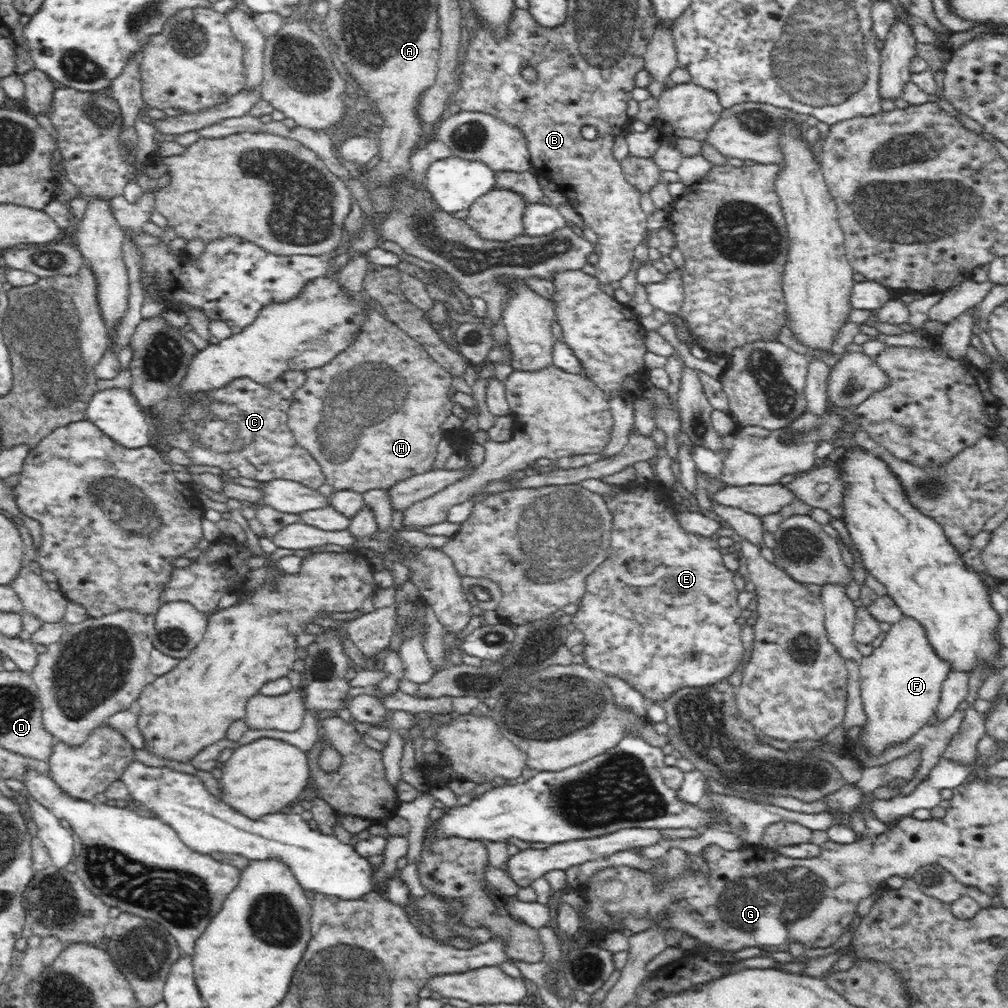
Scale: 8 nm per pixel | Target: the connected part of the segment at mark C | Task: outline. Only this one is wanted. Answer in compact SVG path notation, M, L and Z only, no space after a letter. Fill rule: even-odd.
M286 371L269 385L258 384L252 379L234 379L228 386L214 390L204 398L198 398L192 406L186 406L184 410L183 405L187 399L178 394L176 386L176 389L171 391L165 400L162 400L162 403L146 410L147 417L152 423L158 423L160 428L164 429L162 444L168 444L172 449L180 449L192 461L192 464L216 466L224 472L234 469L238 471L239 476L265 482L274 479L296 481L316 490L327 482L326 477L316 460L296 442L287 422L288 409L294 400L294 392L304 382L305 372L302 371ZM177 411L180 411L180 428L177 428L175 424Z

